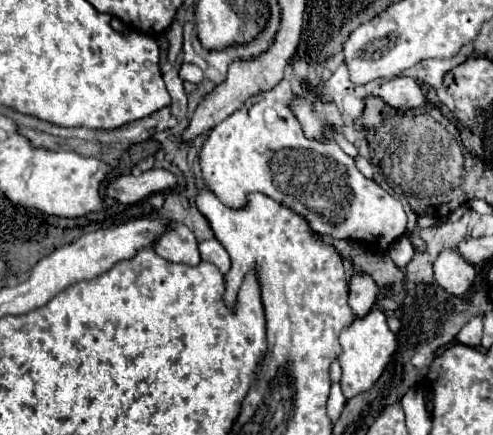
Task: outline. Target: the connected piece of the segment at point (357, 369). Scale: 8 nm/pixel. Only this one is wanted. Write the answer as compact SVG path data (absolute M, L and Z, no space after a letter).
M374 307L366 317L354 319L354 323L340 333L340 345L342 345L342 353L338 357L342 365L340 387L344 397L350 399L362 391L368 391L378 381L392 353L396 351L396 335L388 329L384 311L380 307Z

